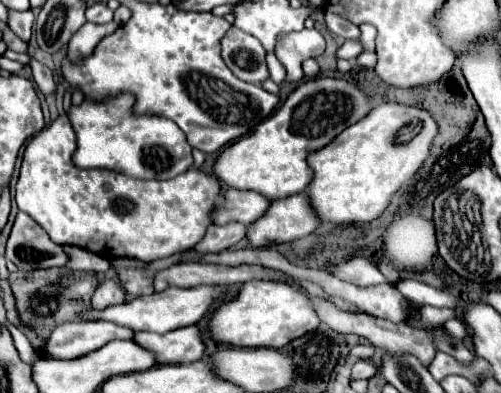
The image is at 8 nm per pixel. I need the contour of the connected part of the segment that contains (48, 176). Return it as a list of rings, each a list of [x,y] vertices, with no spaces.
[[[59,115],[49,127],[39,131],[25,147],[23,163],[17,179],[17,207],[31,215],[57,245],[77,245],[85,247],[97,255],[105,257],[129,257],[123,253],[133,253],[133,259],[157,261],[169,255],[191,249],[201,241],[205,229],[209,227],[209,211],[221,191],[221,183],[213,175],[205,175],[199,169],[189,169],[173,179],[133,179],[109,169],[79,169],[73,165],[71,157],[77,149],[77,137],[67,115]]]

